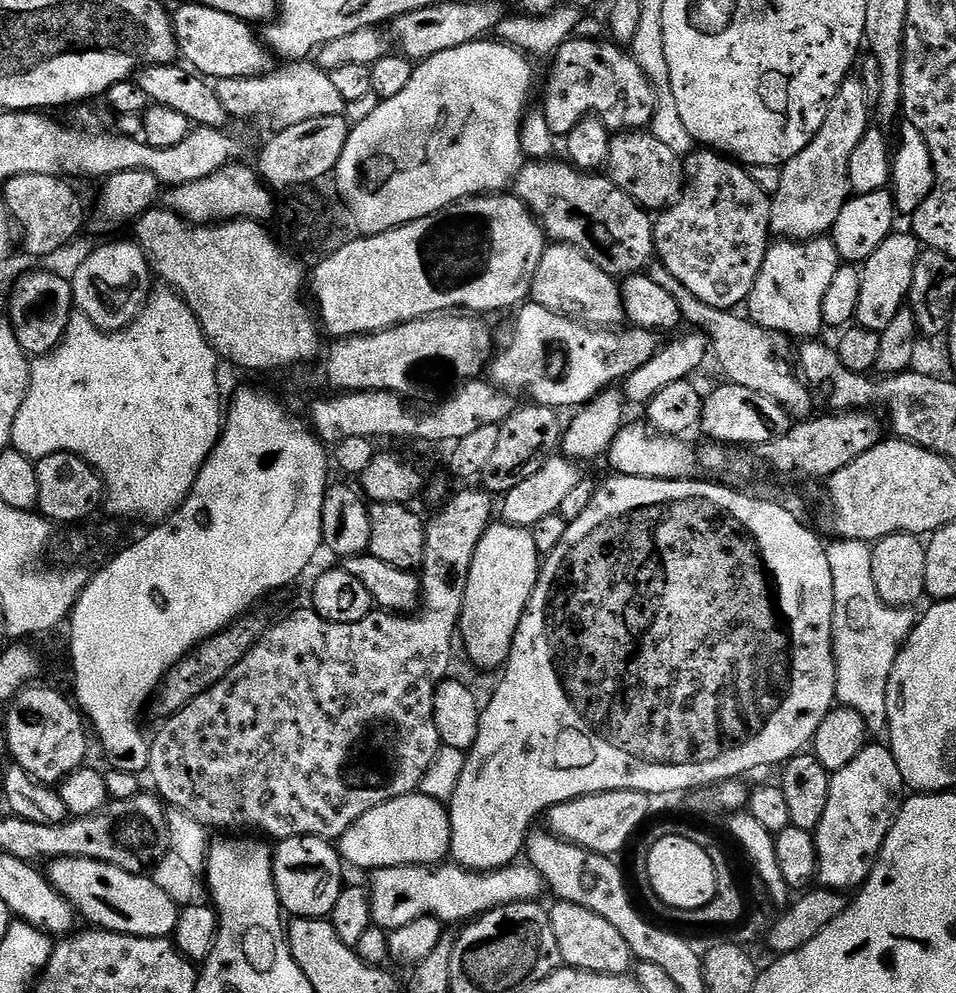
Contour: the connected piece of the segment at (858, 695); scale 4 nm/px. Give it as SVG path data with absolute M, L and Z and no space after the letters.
M836 538L831 542L826 547L826 562L830 562L830 578L834 578L832 653L836 659L836 704L858 710L869 733L883 733L888 726L886 690L890 670L894 670L900 648L908 641L918 616L911 607L893 608L882 602L874 586L873 545L869 541Z

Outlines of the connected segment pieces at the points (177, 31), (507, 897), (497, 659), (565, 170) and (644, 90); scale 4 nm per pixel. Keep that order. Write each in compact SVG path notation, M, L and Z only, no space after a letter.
M194 2L184 4L171 13L172 33L176 35L179 55L183 63L205 78L213 81L228 78L262 76L274 68L274 57L254 33L253 25L222 14L222 10L210 10L210 6L198 6Z
M452 862L436 867L373 868L369 876L372 877L366 881L366 887L372 922L375 927L385 930L405 928L410 922L420 920L424 916L431 916L444 926L458 924L462 920L471 922L488 912L493 912L495 908L501 908L507 904L527 904L539 901L541 899L539 896L545 895L546 892L545 882L538 874L538 870L534 870L532 865L527 862L513 862L508 867L496 868L493 872L473 872Z
M493 522L482 534L478 546L474 550L474 558L466 569L464 582L464 605L460 611L458 636L464 639L464 652L472 659L476 668L503 669L510 658L510 650L514 642L514 634L522 622L522 614L532 597L534 586L540 577L542 554L538 546L534 546L531 531L513 524Z
M567 162L552 163L525 163L514 181L514 194L540 221L545 237L572 244L614 278L643 273L653 263L656 250L653 217L607 175L581 172Z
M573 38L554 53L550 63L548 77L544 80L542 111L546 126L550 126L557 138L567 137L580 120L593 114L600 117L612 134L644 130L651 125L655 114L656 90L632 57L631 51L604 38Z

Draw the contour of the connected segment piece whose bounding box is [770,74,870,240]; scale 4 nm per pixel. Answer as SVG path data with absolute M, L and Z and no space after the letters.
M849 75L838 86L838 94L826 110L826 118L814 138L790 161L783 165L781 185L770 196L772 201L771 235L785 240L812 240L831 233L842 206L850 198L848 171L850 154L862 142L862 134L870 126L870 110L866 106L866 90L862 90L859 75Z

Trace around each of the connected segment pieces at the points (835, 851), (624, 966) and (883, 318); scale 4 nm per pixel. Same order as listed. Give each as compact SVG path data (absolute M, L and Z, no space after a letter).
M869 743L858 758L850 762L850 766L831 773L832 785L830 798L826 802L826 814L822 814L822 822L816 827L814 835L816 880L836 892L851 893L871 876L906 792L891 747L881 744Z
M565 900L553 905L550 915L554 938L558 938L560 959L567 967L611 976L623 976L633 967L634 957L630 946L626 946L626 938L622 938L602 914L594 914L594 910L586 910L586 906L574 906L574 902Z
M893 231L892 235L885 238L882 246L870 254L868 260L863 261L860 268L862 278L862 290L858 293L858 310L855 323L859 327L871 332L884 332L886 326L890 326L894 314L905 307L910 290L910 282L914 282L914 262L918 262L922 251L922 245L911 231Z

